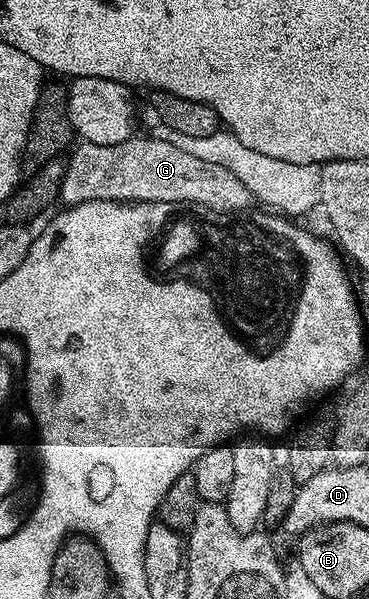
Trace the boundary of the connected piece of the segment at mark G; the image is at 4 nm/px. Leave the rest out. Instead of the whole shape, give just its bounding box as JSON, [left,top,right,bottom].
[59,134,251,214]

